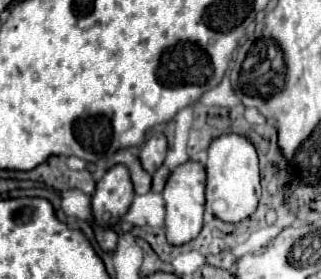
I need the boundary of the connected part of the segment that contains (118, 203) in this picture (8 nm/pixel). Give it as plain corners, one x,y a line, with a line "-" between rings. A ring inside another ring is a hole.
113,165
97,183
91,199
93,217
101,223
103,213
113,217
123,217
133,201
133,185
129,179
129,169
125,165

